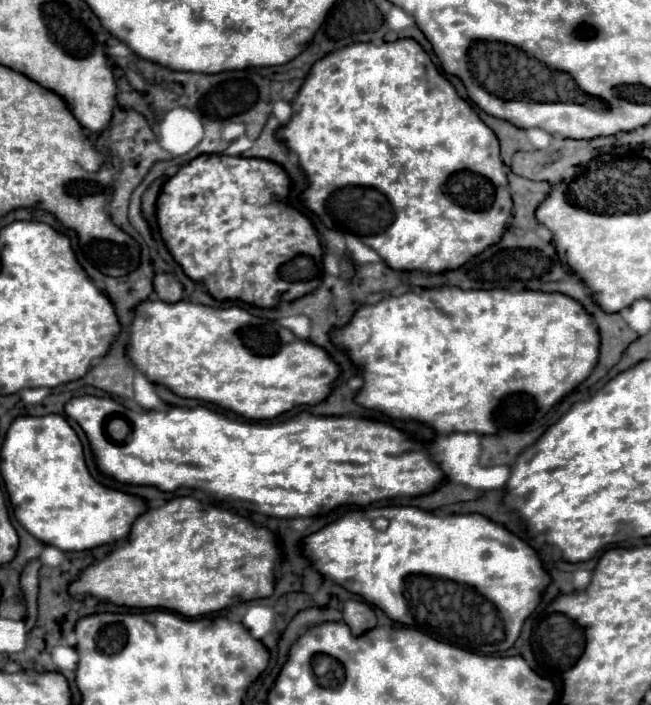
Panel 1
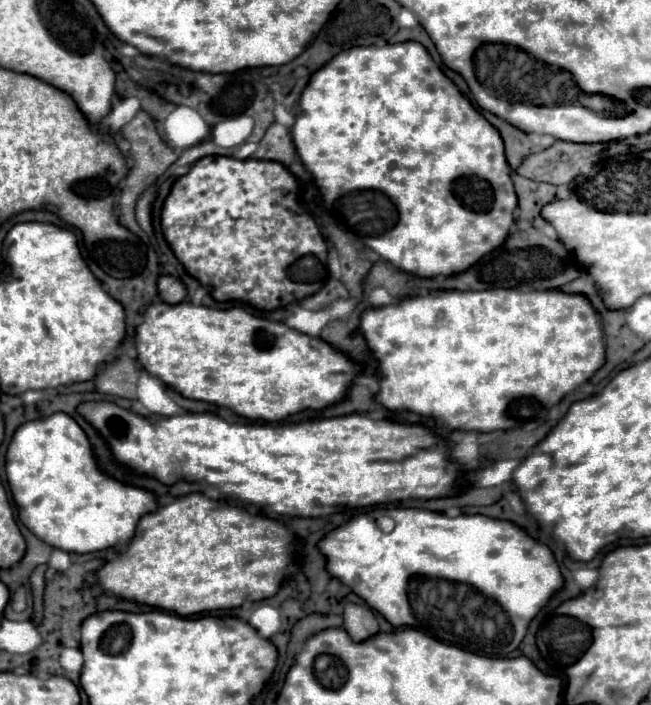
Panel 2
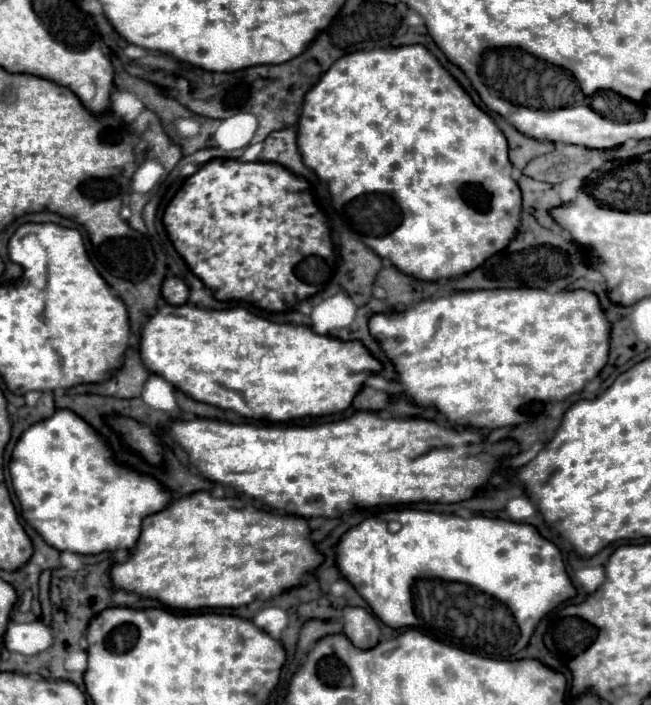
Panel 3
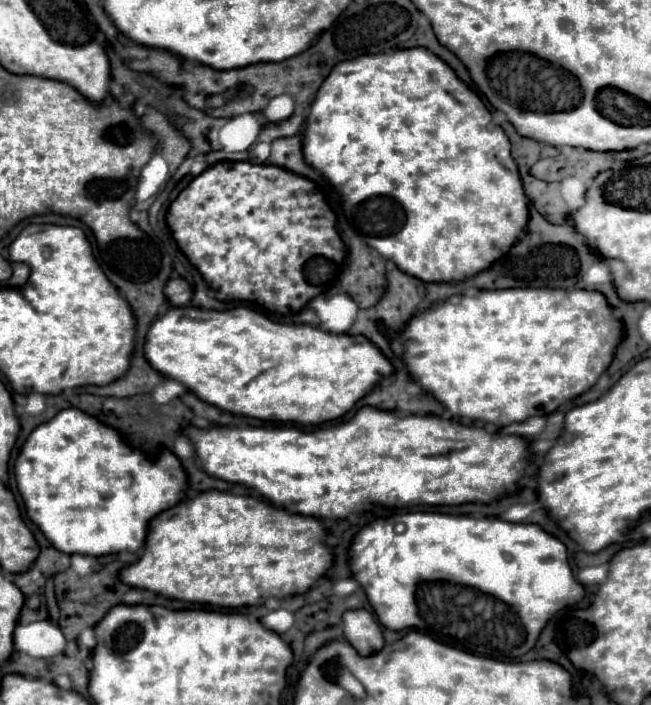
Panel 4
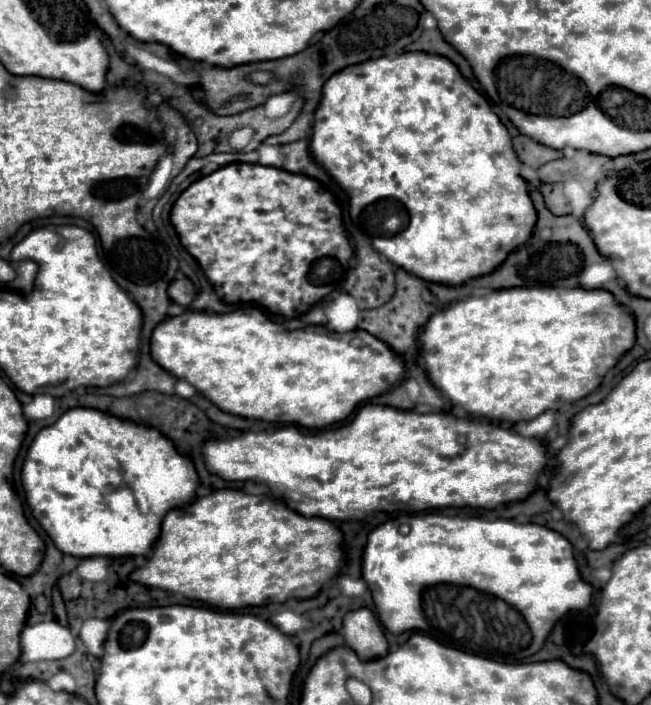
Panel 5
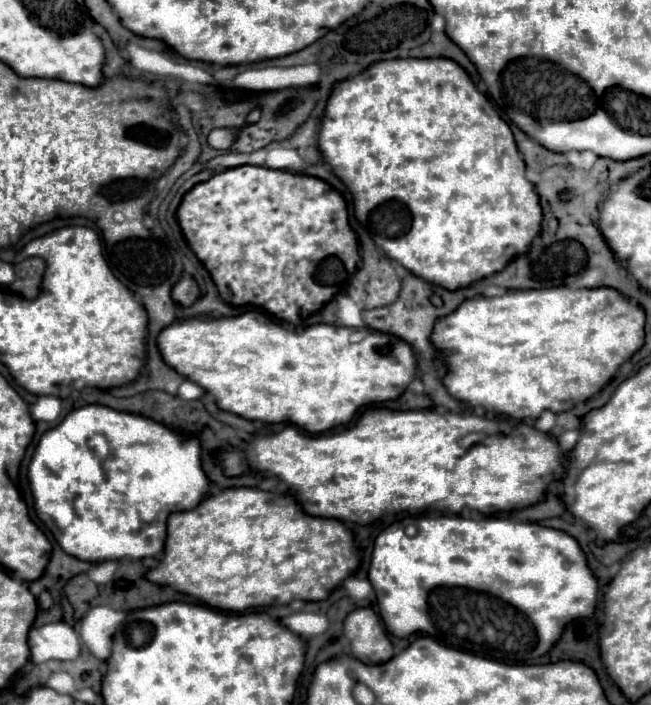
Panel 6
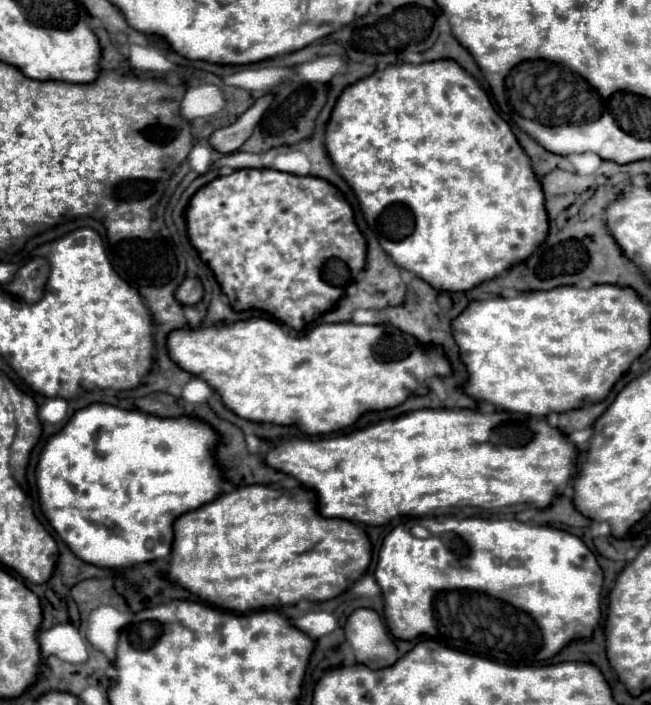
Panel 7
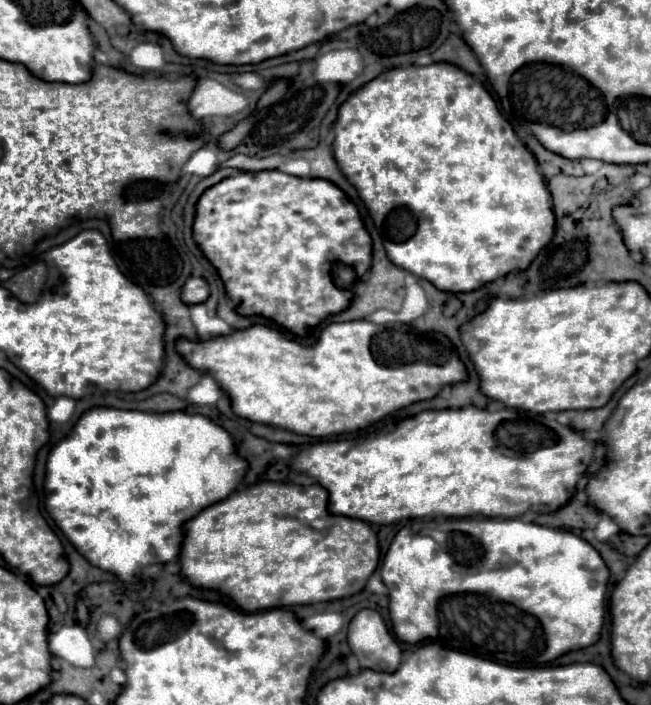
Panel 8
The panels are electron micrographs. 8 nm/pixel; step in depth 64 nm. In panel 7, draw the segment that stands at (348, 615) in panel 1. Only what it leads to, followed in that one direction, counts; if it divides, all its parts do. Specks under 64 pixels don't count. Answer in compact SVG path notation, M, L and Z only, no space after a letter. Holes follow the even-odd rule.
M358 608L344 624L346 640L350 642L356 662L378 670L392 666L398 660L398 650L388 636L380 616L370 608Z

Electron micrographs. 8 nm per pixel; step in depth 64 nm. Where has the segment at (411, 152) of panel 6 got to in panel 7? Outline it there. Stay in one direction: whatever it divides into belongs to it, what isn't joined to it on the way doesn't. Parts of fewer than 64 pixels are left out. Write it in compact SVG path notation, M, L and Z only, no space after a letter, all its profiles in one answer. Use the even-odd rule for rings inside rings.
M434 60L434 62L422 62L422 64L390 64L388 68L376 70L374 74L344 88L326 124L326 152L332 164L336 166L336 172L354 190L362 216L368 224L372 224L376 236L380 238L378 242L386 250L386 254L398 266L404 266L406 270L414 272L418 278L426 280L436 290L448 290L448 292L470 290L476 284L490 280L496 274L502 274L512 264L526 260L534 252L534 248L548 236L548 214L544 208L544 194L540 190L540 182L532 172L528 156L520 148L508 122L504 122L494 112L486 92L454 60Z

